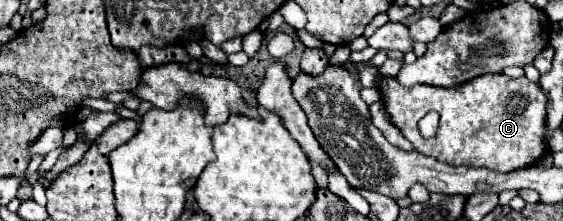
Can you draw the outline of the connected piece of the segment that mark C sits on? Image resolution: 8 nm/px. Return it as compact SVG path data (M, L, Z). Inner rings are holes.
M503 73L481 75L465 85L459 85L457 89L441 89L429 85L415 85L413 89L405 89L397 83L397 79L387 77L381 79L377 87L383 93L389 121L401 129L401 133L419 153L425 153L441 163L487 167L499 173L509 173L521 167L537 165L547 153L547 97L541 87L527 77L509 79ZM431 109L441 115L439 131L435 137L423 139L417 123Z

